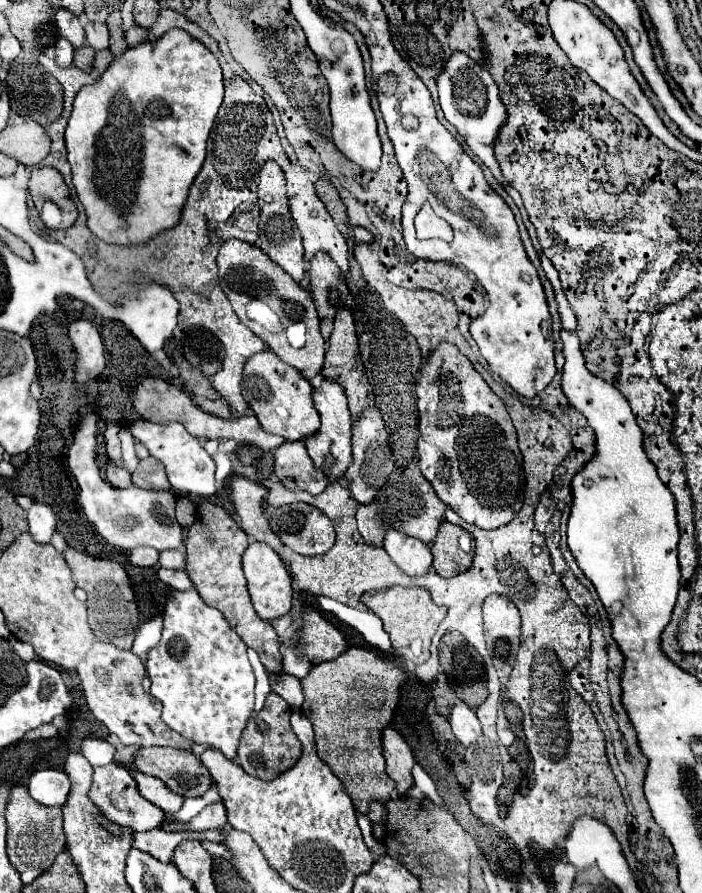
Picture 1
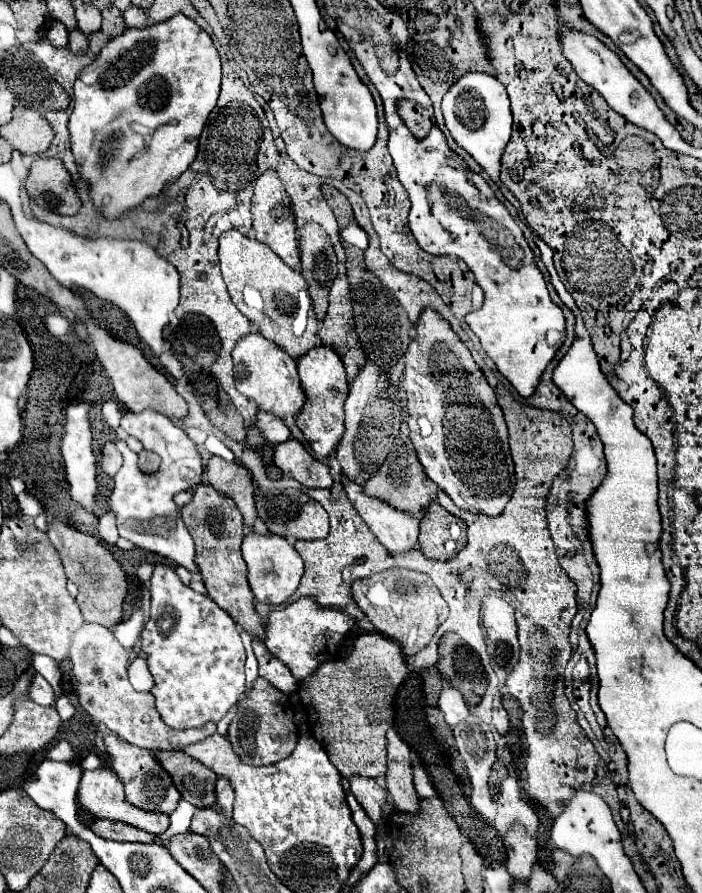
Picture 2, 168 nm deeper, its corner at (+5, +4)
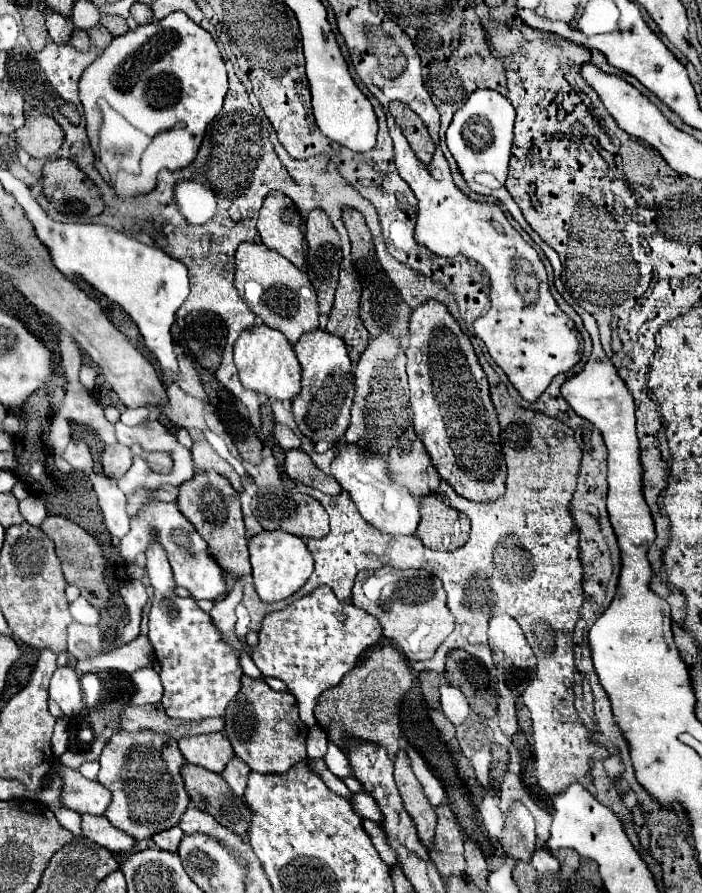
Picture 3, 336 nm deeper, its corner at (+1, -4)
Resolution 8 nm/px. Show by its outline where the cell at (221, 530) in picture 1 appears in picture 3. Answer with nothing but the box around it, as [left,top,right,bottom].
[176,471,250,577]

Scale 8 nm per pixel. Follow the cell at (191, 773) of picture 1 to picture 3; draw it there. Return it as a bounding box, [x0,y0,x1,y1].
[182,763,252,837]

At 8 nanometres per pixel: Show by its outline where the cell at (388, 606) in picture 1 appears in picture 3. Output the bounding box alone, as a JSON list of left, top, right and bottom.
[352,567,454,661]

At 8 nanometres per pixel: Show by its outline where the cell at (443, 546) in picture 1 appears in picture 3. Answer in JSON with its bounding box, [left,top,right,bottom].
[416,495,470,551]

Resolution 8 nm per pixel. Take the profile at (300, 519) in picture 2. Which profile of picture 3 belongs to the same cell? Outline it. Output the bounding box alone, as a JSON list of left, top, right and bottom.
[252,487,330,539]

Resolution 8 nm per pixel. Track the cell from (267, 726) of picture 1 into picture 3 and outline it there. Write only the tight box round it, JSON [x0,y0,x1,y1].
[224,675,308,773]

